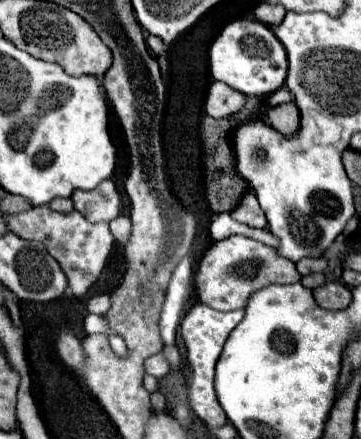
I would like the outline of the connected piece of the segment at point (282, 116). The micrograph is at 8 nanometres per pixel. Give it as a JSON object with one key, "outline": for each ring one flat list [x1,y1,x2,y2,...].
{"outline":[[294,102,268,110,268,124,282,136,294,136,300,128,300,112]]}

